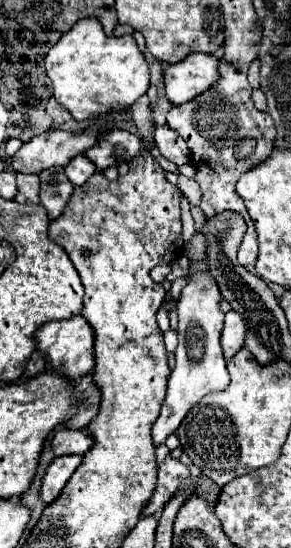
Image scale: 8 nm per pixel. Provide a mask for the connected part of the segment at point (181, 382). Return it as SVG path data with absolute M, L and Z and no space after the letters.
M192 270L186 272L188 284L182 288L176 314L178 314L178 348L176 348L176 366L168 378L168 392L162 404L160 416L152 426L152 440L154 444L162 444L168 434L176 432L188 410L198 404L206 394L224 390L230 384L230 376L226 370L226 360L220 346L222 336L222 322L224 312L220 310L222 294L216 280L210 276L208 270Z

